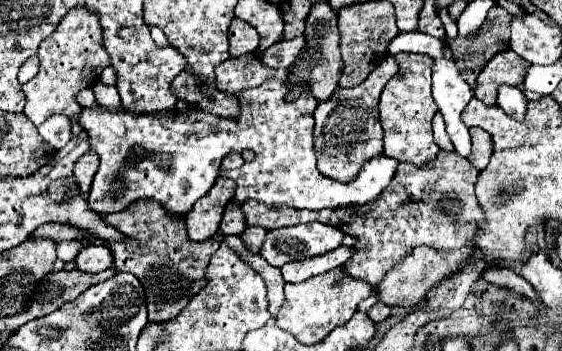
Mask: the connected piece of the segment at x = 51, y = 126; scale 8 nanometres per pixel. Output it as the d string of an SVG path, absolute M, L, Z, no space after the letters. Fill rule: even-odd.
M55 115L51 119L47 119L47 123L39 125L39 133L41 137L53 147L53 149L61 149L69 143L71 139L71 127L69 127L69 119L65 119L63 115Z

